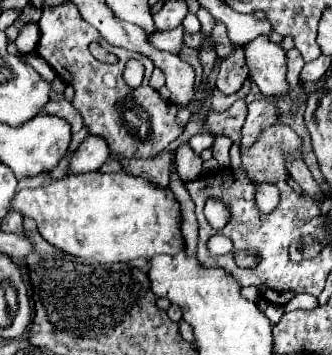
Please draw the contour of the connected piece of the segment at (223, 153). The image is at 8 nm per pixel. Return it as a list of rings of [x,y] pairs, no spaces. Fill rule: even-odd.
[[[215,137],[215,145],[213,145],[213,157],[221,163],[221,167],[229,167],[225,163],[229,163],[229,149],[231,149],[231,141],[225,137]]]

